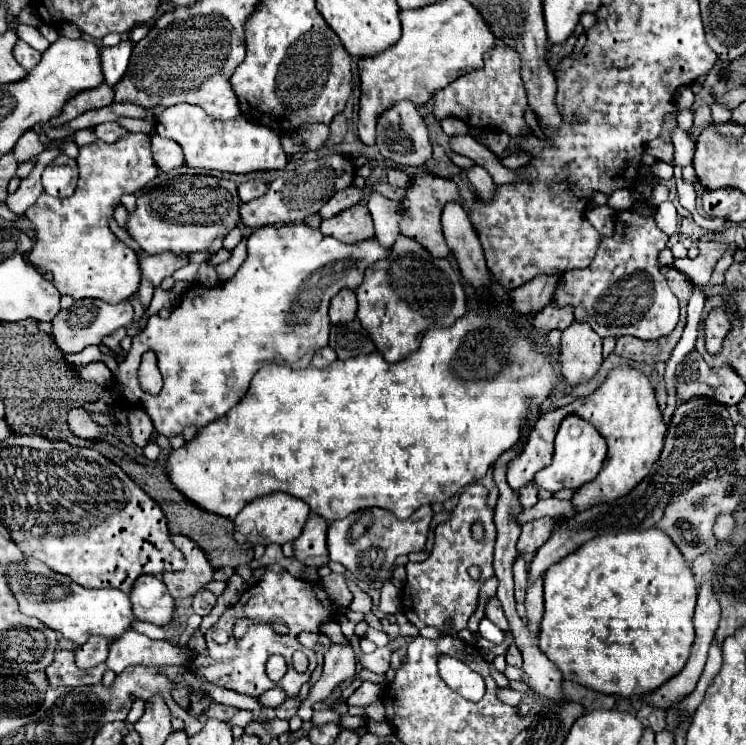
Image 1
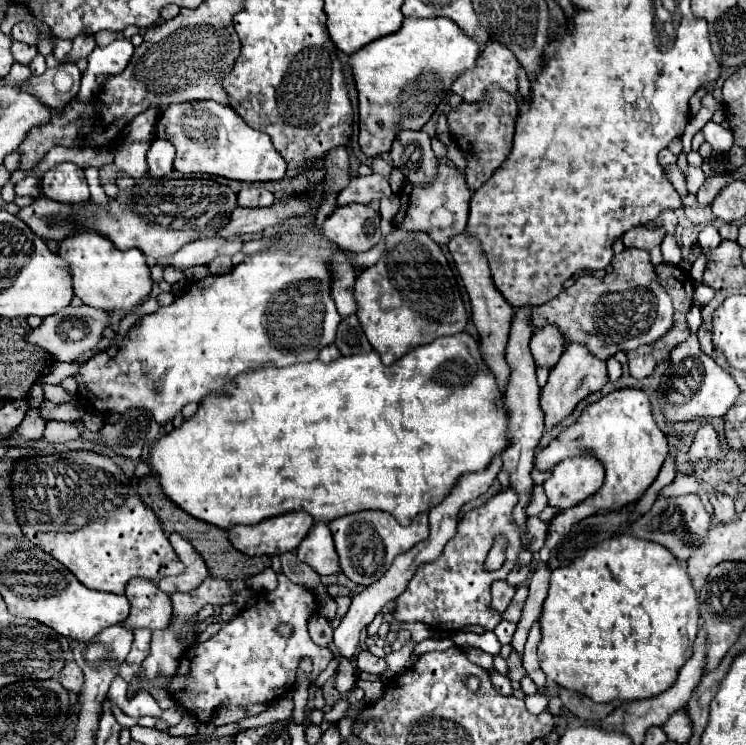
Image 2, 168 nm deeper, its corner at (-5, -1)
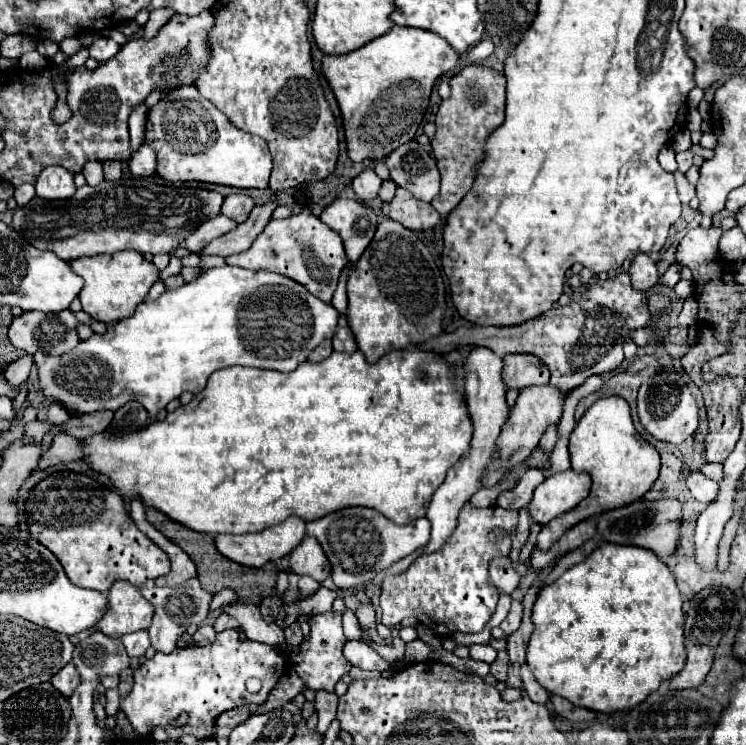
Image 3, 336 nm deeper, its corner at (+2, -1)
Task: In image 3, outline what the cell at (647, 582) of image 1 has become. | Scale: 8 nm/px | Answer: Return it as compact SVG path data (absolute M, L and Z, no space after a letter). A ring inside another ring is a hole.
M602 542L584 562L568 568L558 580L544 586L532 608L534 632L528 640L526 660L542 688L596 712L632 710L660 684L684 668L684 612L674 574L652 552L640 546L614 546Z

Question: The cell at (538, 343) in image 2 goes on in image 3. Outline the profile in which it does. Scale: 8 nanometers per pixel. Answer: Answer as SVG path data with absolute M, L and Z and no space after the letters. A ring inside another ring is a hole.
M506 354L502 378L508 388L526 388L534 384L546 384L550 380L550 370L534 354Z

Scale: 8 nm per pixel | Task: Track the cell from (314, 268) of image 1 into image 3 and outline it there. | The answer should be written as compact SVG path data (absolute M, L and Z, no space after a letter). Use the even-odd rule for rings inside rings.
M222 266L202 270L196 280L186 282L176 290L166 290L156 302L142 302L132 316L114 324L108 338L104 338L104 334L94 334L62 356L38 352L34 354L34 362L46 400L60 402L68 412L90 414L96 410L118 410L134 398L148 410L150 418L156 418L156 414L166 408L168 402L180 398L180 394L198 394L214 370L238 364L292 372L320 342L334 336L338 316L334 306L324 304L292 278L268 270L256 272L240 266Z

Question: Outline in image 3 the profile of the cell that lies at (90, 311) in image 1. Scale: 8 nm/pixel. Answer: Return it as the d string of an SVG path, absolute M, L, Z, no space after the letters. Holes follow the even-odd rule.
M62 310L56 314L24 312L10 324L8 338L16 348L28 354L42 350L44 354L60 356L78 346L78 324L80 322L72 310Z

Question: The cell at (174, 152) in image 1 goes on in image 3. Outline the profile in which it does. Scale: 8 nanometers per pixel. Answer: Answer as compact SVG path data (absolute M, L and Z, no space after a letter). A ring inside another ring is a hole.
M142 144L140 150L130 158L130 172L134 176L152 176L152 174L156 174L156 154L150 146Z

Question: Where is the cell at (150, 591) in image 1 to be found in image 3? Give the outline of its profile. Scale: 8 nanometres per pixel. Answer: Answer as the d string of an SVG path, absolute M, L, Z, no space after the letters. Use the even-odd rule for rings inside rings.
M118 580L108 592L108 610L96 624L96 630L120 638L126 632L146 630L152 618L154 606L140 594L140 588L126 580Z

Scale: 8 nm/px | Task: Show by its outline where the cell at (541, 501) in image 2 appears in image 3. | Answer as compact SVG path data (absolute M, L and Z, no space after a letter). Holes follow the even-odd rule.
M530 468L522 478L520 482L516 484L516 488L512 490L506 490L498 496L498 506L502 508L514 508L514 510L520 510L520 508L526 508L532 500L532 492L538 484L542 484L544 476L540 470L536 468Z

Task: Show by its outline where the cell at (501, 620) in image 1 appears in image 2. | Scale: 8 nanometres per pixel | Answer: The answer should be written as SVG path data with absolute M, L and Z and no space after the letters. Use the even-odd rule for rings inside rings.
M495 580L491 586L491 594L493 594L493 608L503 614L513 600L515 586L511 586L507 580Z

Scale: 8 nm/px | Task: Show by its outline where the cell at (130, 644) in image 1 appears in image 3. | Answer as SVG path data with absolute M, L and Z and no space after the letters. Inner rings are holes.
M146 630L124 634L122 642L124 642L126 652L128 652L130 658L144 658L146 650L150 648L150 640L148 640L148 632Z

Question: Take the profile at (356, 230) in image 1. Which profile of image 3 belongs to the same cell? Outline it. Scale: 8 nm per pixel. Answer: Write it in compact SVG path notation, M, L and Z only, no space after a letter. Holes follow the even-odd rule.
M336 198L322 210L320 220L342 238L350 262L356 262L368 248L378 224L372 208L366 208L350 198Z

